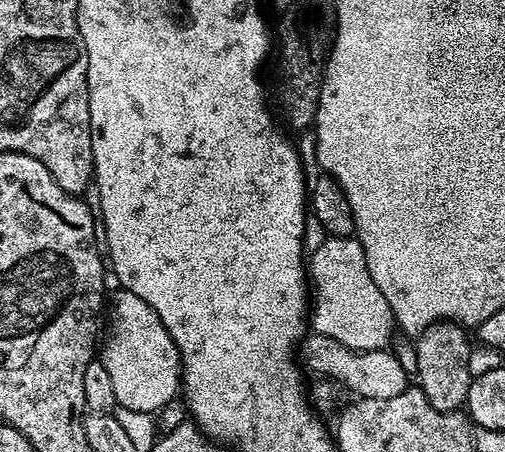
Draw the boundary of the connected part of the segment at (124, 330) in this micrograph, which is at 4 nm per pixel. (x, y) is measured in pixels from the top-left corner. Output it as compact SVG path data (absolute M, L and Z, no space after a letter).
M117 290L117 293L112 293L111 299L107 304L107 313L109 312L109 325L104 325L103 328L103 343L99 348L99 358L103 362L103 366L107 366L107 375L110 376L111 382L115 389L115 398L118 405L127 410L139 410L140 412L148 412L150 414L157 414L160 408L165 408L173 399L178 399L179 389L182 387L181 383L181 355L175 346L175 342L171 338L171 334L167 334L167 330L163 326L163 322L159 322L159 314L155 314L155 310L151 310L151 306L147 306L147 302L143 302L143 298L137 297L135 294L124 290Z

